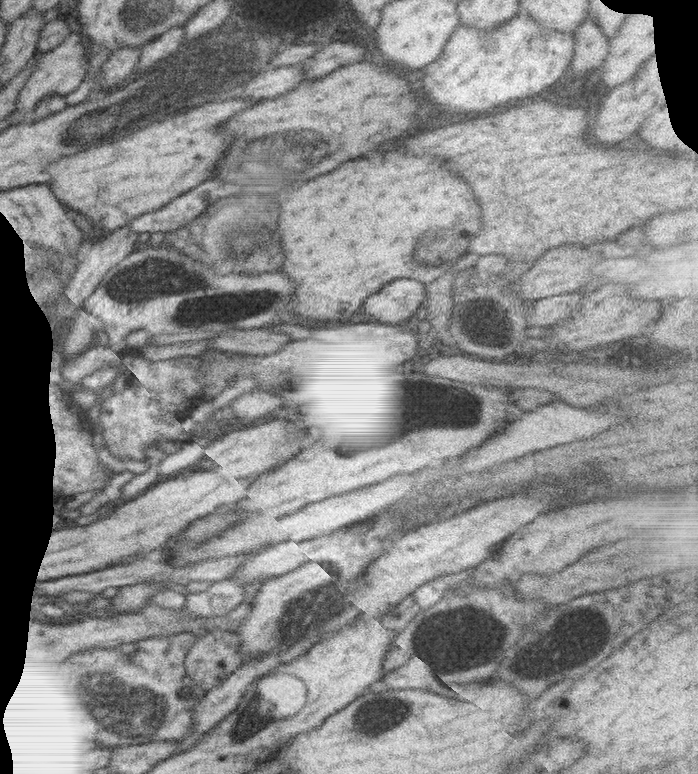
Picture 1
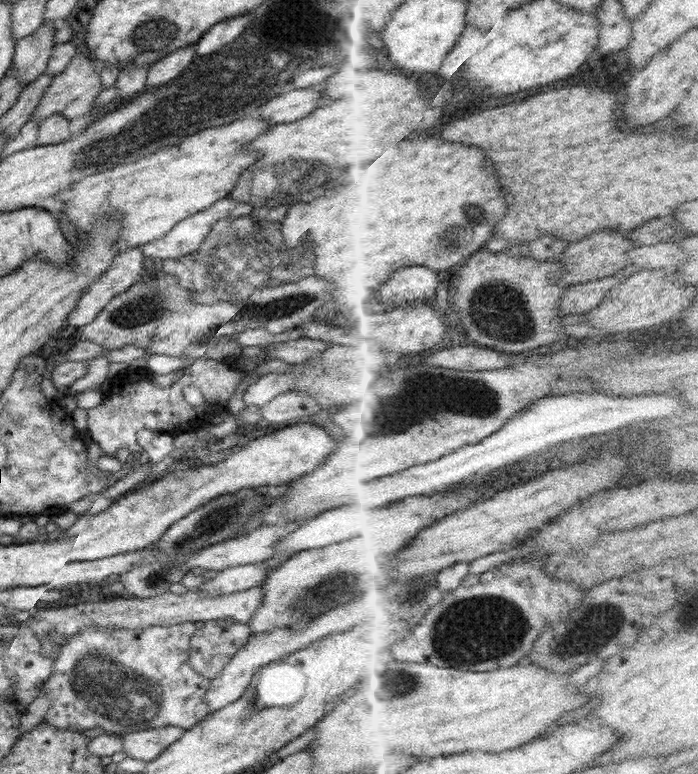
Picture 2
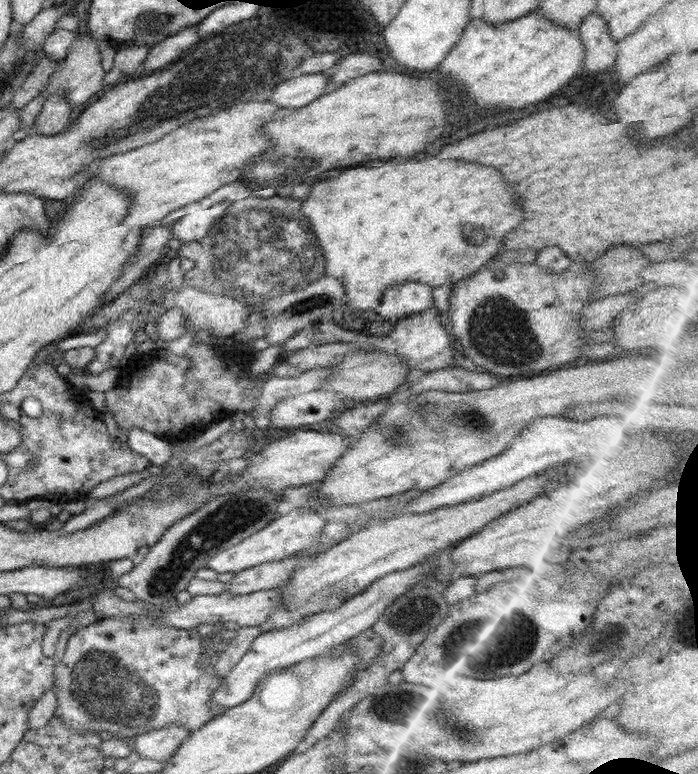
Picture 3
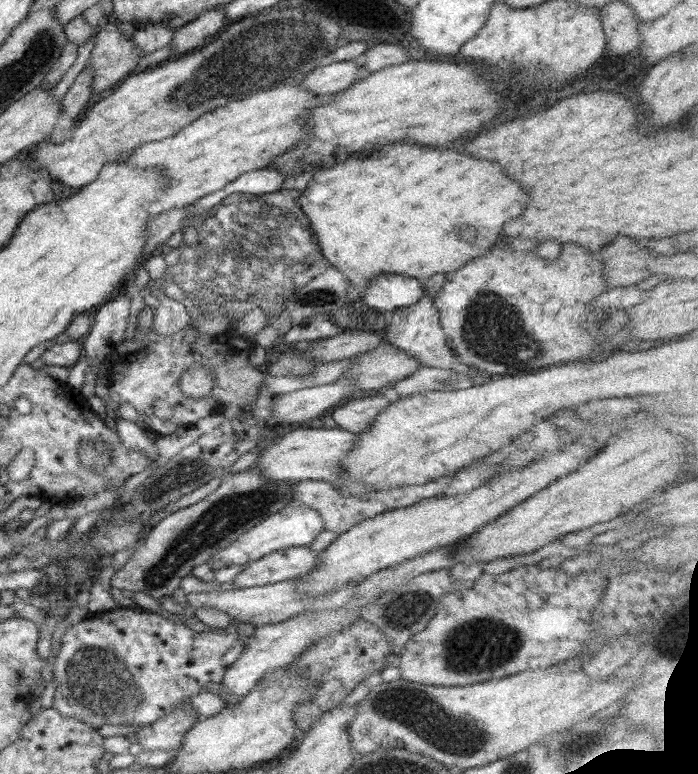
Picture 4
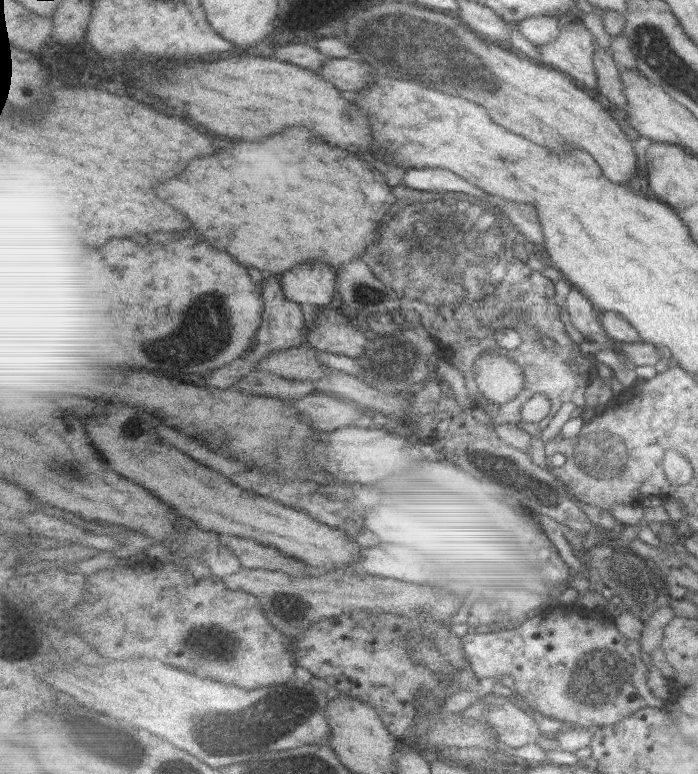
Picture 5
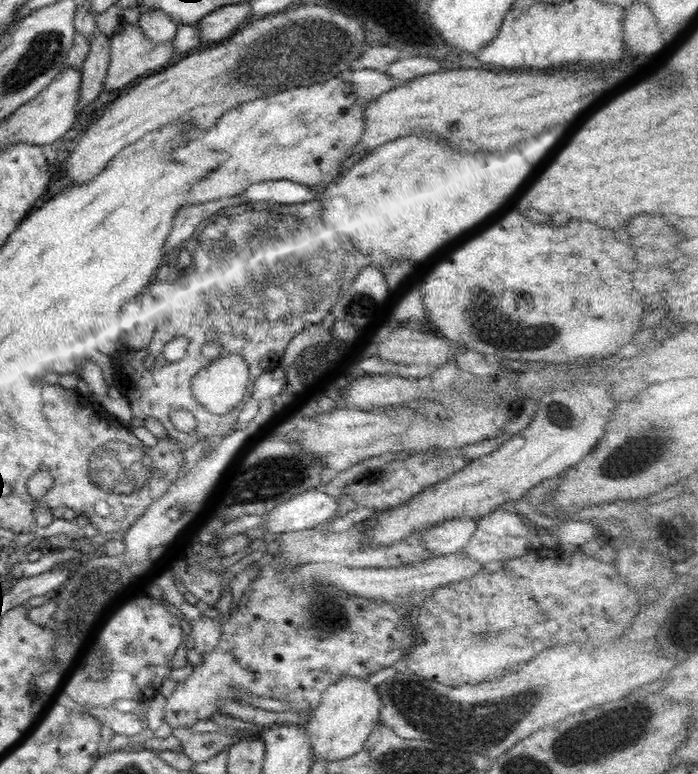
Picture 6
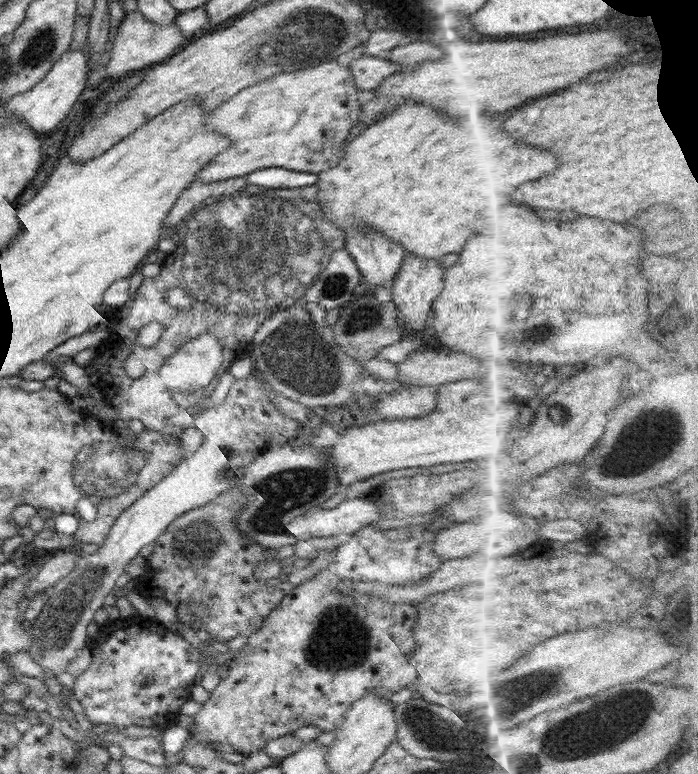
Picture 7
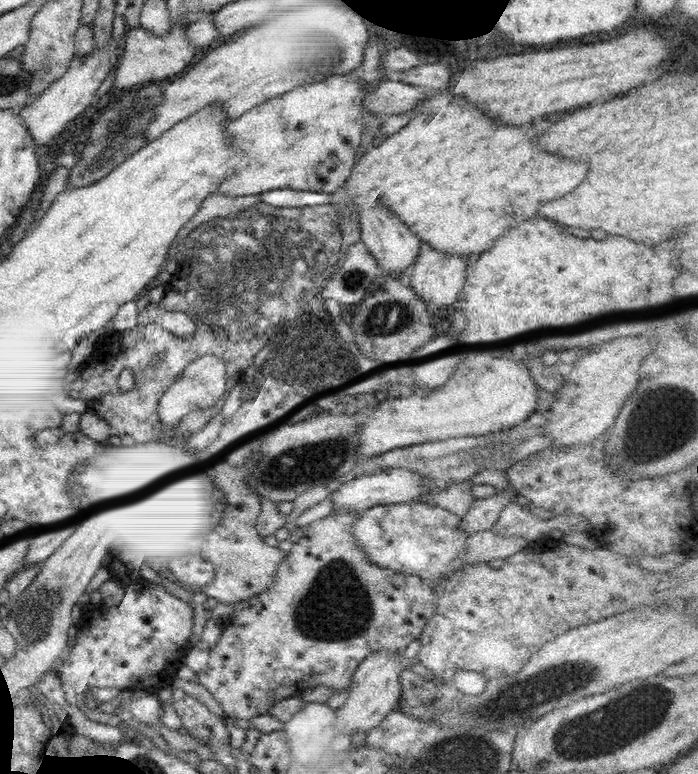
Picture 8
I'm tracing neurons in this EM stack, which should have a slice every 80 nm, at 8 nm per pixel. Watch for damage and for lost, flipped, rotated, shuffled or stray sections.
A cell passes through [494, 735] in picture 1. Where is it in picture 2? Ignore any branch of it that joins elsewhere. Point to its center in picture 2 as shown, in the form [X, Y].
[428, 712]

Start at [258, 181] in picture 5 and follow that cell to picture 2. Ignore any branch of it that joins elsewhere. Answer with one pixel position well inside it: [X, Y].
[430, 204]

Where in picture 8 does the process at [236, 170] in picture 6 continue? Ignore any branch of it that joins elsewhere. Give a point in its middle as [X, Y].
[306, 141]

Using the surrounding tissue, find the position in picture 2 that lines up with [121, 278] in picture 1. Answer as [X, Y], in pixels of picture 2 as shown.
[122, 305]

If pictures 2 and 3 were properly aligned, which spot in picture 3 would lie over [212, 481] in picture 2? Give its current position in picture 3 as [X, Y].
[212, 487]

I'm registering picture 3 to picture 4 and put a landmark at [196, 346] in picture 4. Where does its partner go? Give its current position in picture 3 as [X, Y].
[204, 349]

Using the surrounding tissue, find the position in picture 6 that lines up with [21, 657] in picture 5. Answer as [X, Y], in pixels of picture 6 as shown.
[678, 650]

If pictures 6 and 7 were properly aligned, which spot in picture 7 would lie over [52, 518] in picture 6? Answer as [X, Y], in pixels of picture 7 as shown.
[37, 520]

